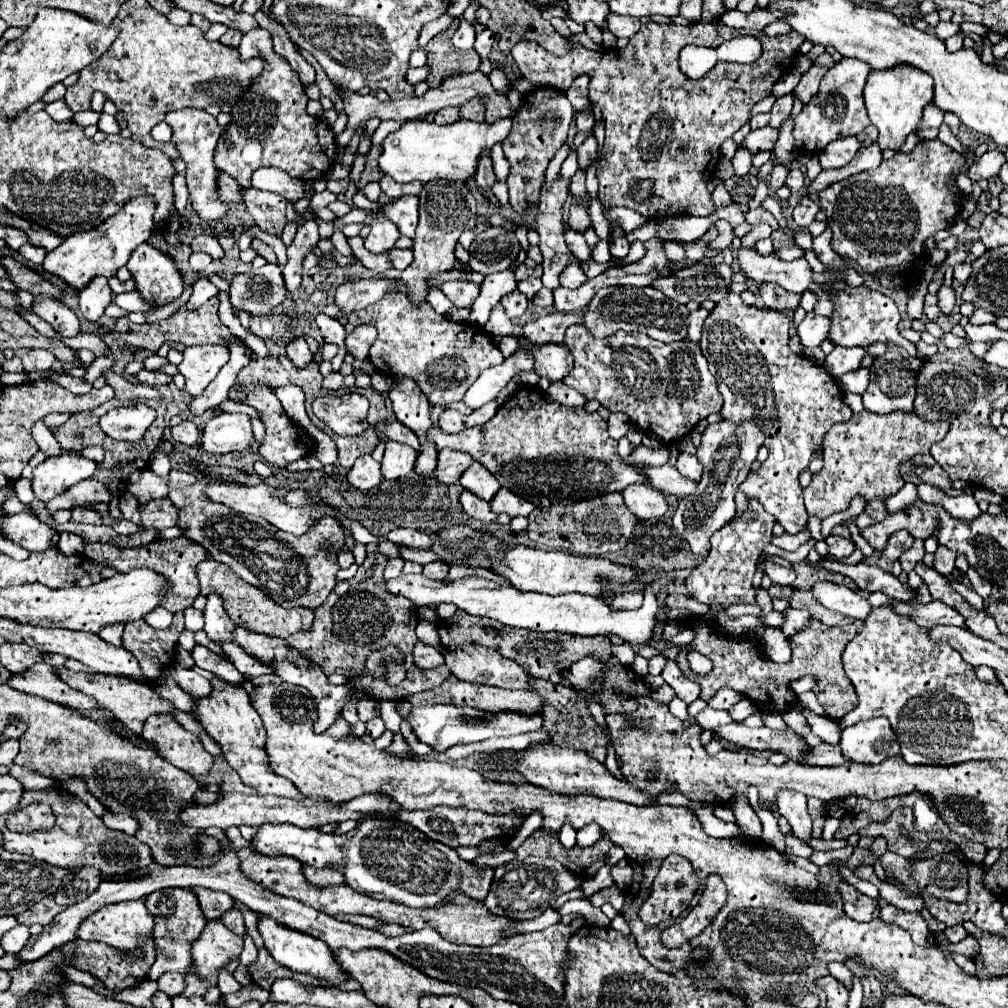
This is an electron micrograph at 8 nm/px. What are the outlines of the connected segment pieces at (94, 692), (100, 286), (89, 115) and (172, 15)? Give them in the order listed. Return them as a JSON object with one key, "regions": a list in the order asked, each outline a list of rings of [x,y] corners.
{"regions":[[[[64,665],[56,667],[58,677],[74,687],[76,691],[82,691],[86,695],[90,695],[92,699],[96,699],[96,703],[104,709],[108,709],[118,721],[122,721],[132,733],[140,735],[142,733],[142,725],[146,721],[146,717],[154,715],[154,713],[170,713],[174,711],[172,703],[158,697],[158,693],[150,687],[150,685],[142,685],[134,679],[126,679],[126,677],[116,677],[116,675],[104,675],[104,673],[80,673],[80,671],[70,671]]],[[[94,277],[80,293],[80,313],[88,321],[98,321],[104,309],[112,303],[112,289],[106,277]]],[[[84,111],[84,113],[78,113],[78,115],[74,115],[72,117],[72,121],[74,123],[78,123],[80,127],[86,127],[86,125],[96,125],[98,123],[98,119],[100,119],[100,113],[98,111]]],[[[176,8],[166,15],[166,17],[174,25],[187,25],[190,23],[191,13]]]]}

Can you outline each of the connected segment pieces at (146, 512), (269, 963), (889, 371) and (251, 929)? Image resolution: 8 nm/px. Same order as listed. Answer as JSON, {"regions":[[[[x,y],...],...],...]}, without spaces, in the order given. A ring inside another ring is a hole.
{"regions":[[[[152,499],[139,508],[143,528],[168,529],[178,525],[178,507],[168,499]],[[156,505],[156,509],[152,509]]],[[[266,949],[258,951],[258,961],[250,967],[250,975],[252,975],[252,981],[264,989],[270,989],[274,979],[280,979],[280,977],[290,977],[290,979],[296,979],[296,981],[302,981],[308,985],[328,985],[318,979],[310,979],[310,975],[298,975],[298,973],[282,967],[280,963],[276,963],[272,959],[272,955]]],[[[886,351],[870,365],[870,385],[862,393],[864,407],[872,413],[912,413],[916,399],[916,379],[918,375],[912,371],[908,357],[904,357],[900,351]]],[[[235,901],[234,908],[240,910],[244,917],[245,926],[247,929],[247,934],[250,935],[256,945],[256,947],[264,947],[264,942],[257,930],[257,915],[250,908],[246,907],[242,902]]]]}

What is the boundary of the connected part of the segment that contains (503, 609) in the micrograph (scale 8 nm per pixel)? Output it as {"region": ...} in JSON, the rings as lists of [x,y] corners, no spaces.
{"region":[[[400,575],[386,583],[386,589],[394,595],[404,595],[414,607],[454,603],[470,615],[482,615],[500,621],[506,627],[524,627],[532,631],[560,631],[570,635],[618,635],[630,645],[650,645],[654,637],[654,611],[658,609],[656,593],[652,587],[644,589],[644,603],[636,611],[614,611],[606,599],[566,593],[562,597],[550,597],[534,591],[518,591],[512,585],[498,585],[480,577],[464,577],[456,581],[434,581],[426,575]]]}

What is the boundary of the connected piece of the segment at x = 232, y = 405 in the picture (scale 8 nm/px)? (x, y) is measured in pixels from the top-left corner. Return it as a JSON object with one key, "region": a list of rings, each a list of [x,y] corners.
{"region":[[[227,399],[226,401],[223,401],[219,405],[219,409],[227,413],[244,413],[244,414],[247,414],[250,418],[260,417],[259,412],[253,407],[247,404],[234,402],[231,399]]]}

